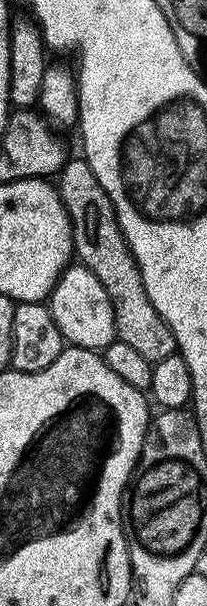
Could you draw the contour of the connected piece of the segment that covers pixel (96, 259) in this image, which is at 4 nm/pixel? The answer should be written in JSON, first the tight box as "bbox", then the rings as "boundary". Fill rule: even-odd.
{"bbox":[56,158,178,362],"boundary":[[[85,158],[67,159],[61,172],[57,173],[56,187],[68,210],[68,218],[72,222],[74,255],[77,263],[92,270],[92,274],[100,278],[100,286],[108,290],[108,298],[114,311],[115,337],[128,342],[128,346],[134,347],[143,358],[148,358],[151,362],[175,355],[178,347],[176,338],[166,325],[166,320],[160,318],[156,306],[152,306],[148,290],[144,290],[144,278],[120,230],[116,210],[104,186],[100,186],[100,178],[92,174],[92,166],[88,166]]]}

